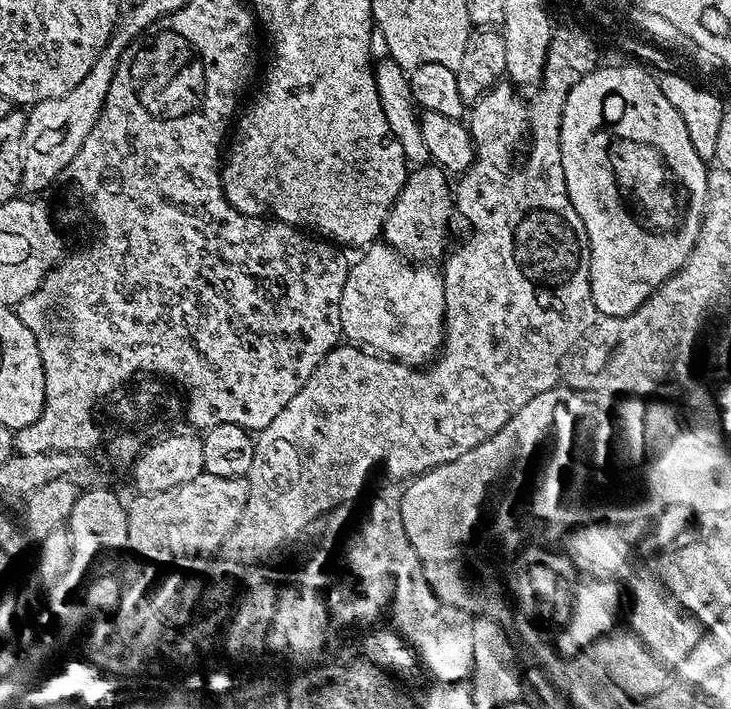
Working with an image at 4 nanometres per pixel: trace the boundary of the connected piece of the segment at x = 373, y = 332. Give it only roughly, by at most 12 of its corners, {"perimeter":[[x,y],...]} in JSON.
{"perimeter":[[373,242],[348,269],[345,341],[424,366],[444,277]]}

